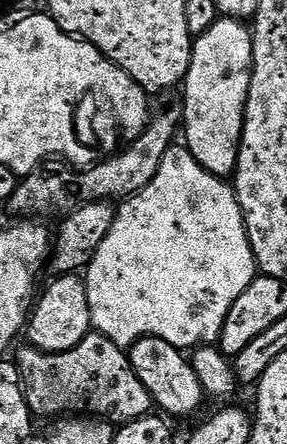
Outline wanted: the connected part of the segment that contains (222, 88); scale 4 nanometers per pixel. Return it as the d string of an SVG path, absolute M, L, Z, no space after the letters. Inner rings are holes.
M217 17L215 24L192 44L192 63L182 83L182 127L183 141L194 160L223 179L227 179L236 168L251 79L251 29L243 21Z

